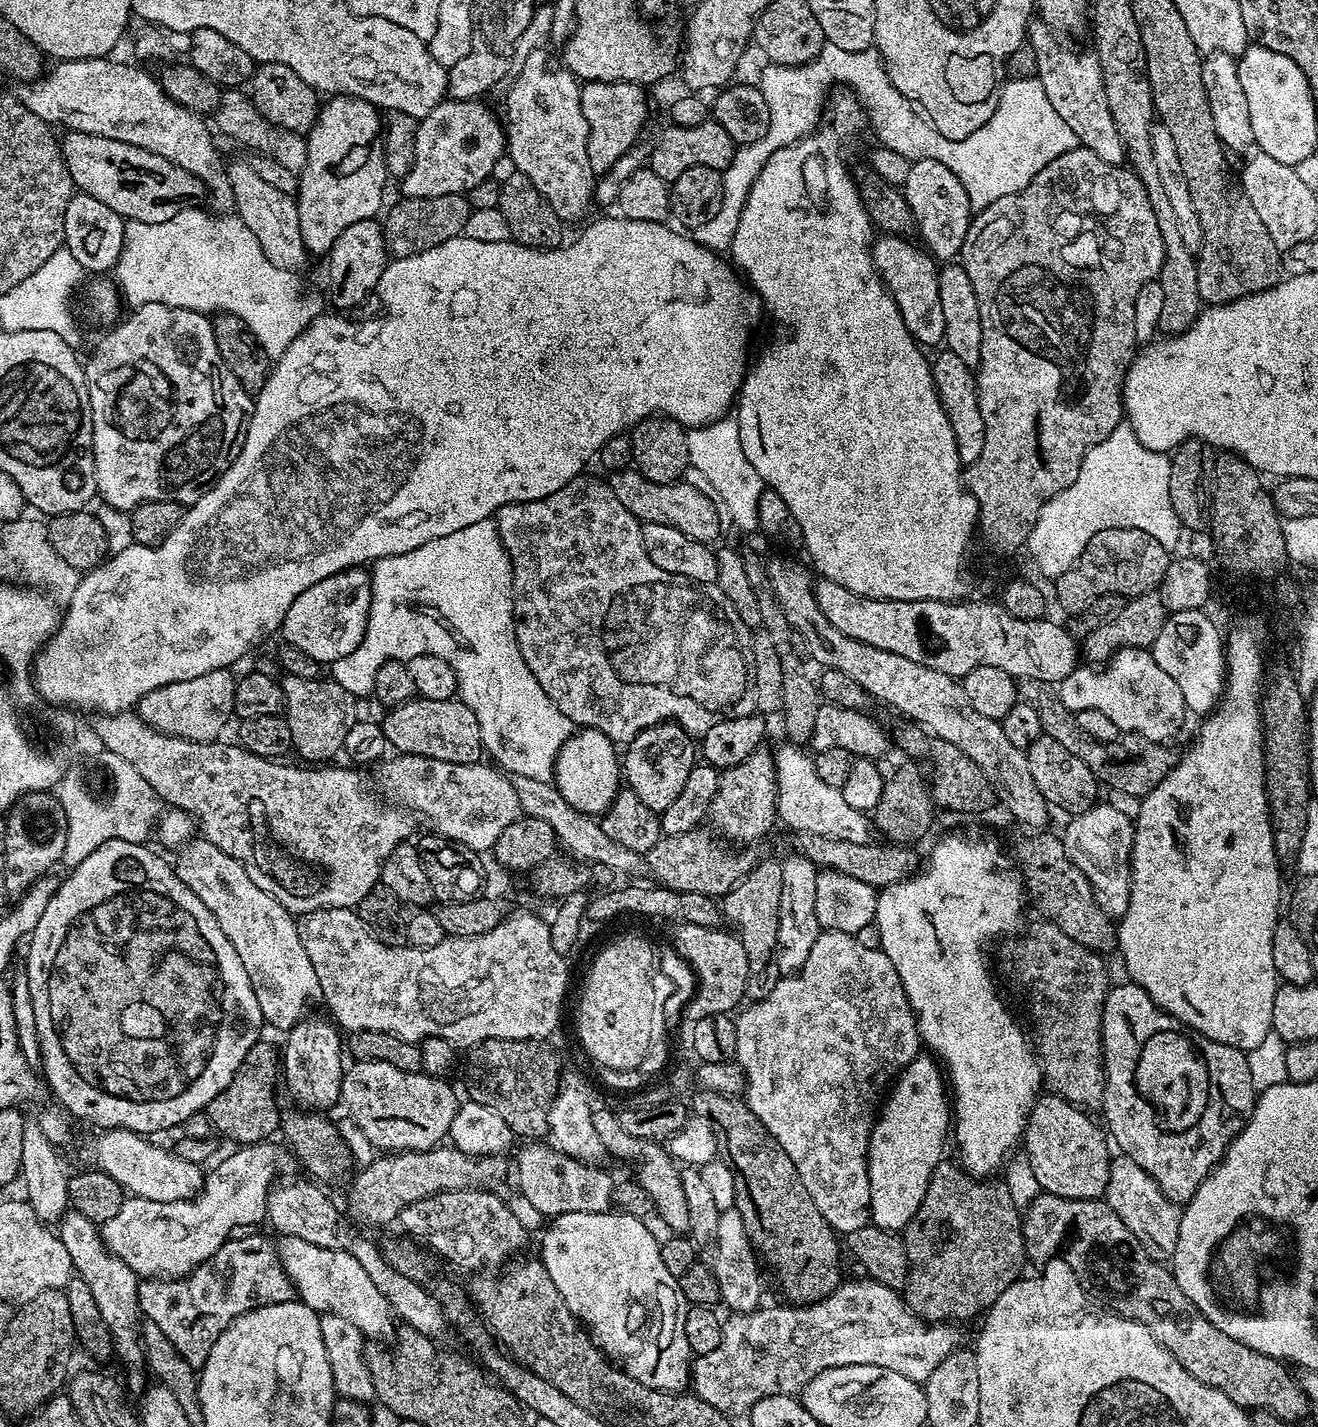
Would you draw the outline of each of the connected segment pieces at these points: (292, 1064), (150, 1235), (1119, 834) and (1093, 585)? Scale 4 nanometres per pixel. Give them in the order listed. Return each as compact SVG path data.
M305 1015L304 1018L293 1028L286 1032L282 1044L282 1080L288 1083L288 1092L297 1100L299 1107L304 1110L311 1110L317 1114L323 1113L324 1108L337 1107L340 1104L340 1087L344 1081L346 1064L340 1061L342 1056L342 1036L338 1031L337 1025L331 1019L323 1020L320 1016Z
M265 1142L263 1144L253 1144L251 1146L240 1146L232 1152L220 1165L217 1166L213 1172L209 1171L204 1178L204 1187L200 1189L198 1195L192 1197L191 1200L179 1200L178 1202L150 1202L150 1198L142 1198L141 1196L129 1195L125 1199L122 1210L118 1210L118 1214L114 1214L114 1218L110 1222L106 1222L102 1226L102 1235L104 1240L112 1240L112 1245L108 1248L118 1258L122 1258L122 1262L126 1262L126 1266L130 1266L130 1270L134 1270L136 1275L141 1278L151 1278L154 1280L178 1280L181 1276L188 1276L194 1269L206 1262L217 1250L222 1247L224 1243L240 1227L250 1227L259 1225L259 1220L263 1221L267 1217L267 1200L270 1189L272 1188L276 1176L276 1148L275 1143Z
M1097 802L1090 810L1077 812L1069 820L1072 821L1062 831L1062 839L1070 862L1086 874L1086 882L1090 882L1100 909L1113 918L1124 916L1130 906L1132 843L1136 833L1133 817L1114 810L1107 802Z
M1102 530L1094 534L1094 538L1090 538L1078 562L1074 562L1074 566L1070 566L1066 574L1055 577L1056 600L1065 608L1065 613L1079 614L1086 611L1100 596L1140 596L1143 592L1153 591L1163 581L1169 561L1169 549L1142 530Z

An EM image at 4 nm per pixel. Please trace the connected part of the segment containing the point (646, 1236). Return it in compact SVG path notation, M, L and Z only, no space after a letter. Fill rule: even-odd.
M616 1210L582 1214L562 1214L551 1221L540 1244L539 1259L544 1261L550 1282L558 1286L558 1294L568 1309L584 1325L597 1348L613 1365L637 1380L642 1386L659 1392L683 1393L690 1384L693 1354L686 1342L684 1313L686 1301L680 1281L662 1263L660 1244L654 1242L639 1216L626 1216Z

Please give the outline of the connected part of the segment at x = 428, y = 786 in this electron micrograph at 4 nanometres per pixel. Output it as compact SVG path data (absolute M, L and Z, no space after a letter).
M396 754L379 765L382 796L409 813L425 816L435 835L488 854L494 842L498 842L498 834L519 820L522 813L511 779L499 767L486 763L459 765L436 758Z

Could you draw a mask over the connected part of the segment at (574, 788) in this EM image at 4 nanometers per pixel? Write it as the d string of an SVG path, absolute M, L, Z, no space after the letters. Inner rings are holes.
M580 728L561 747L554 769L554 787L574 810L603 814L622 787L622 760L617 745L593 728Z

